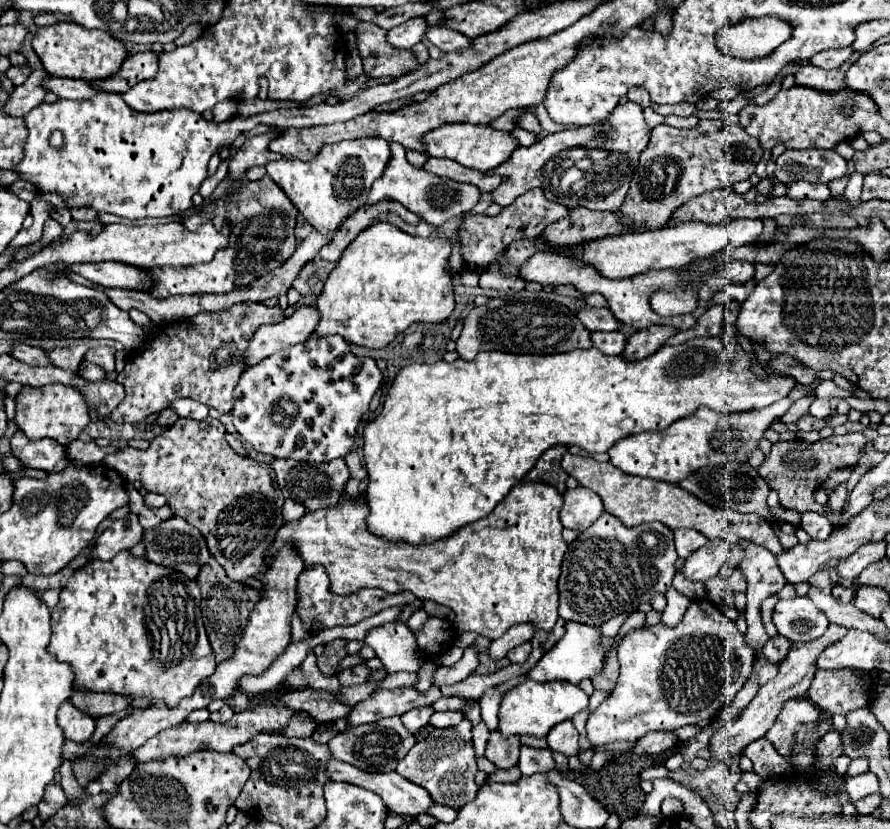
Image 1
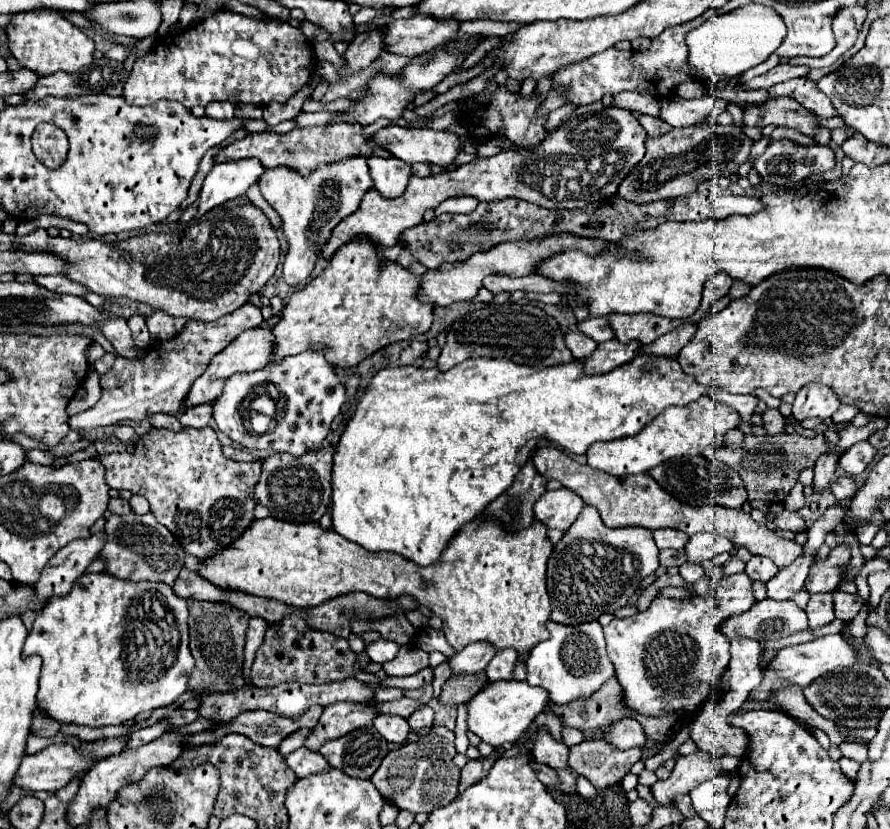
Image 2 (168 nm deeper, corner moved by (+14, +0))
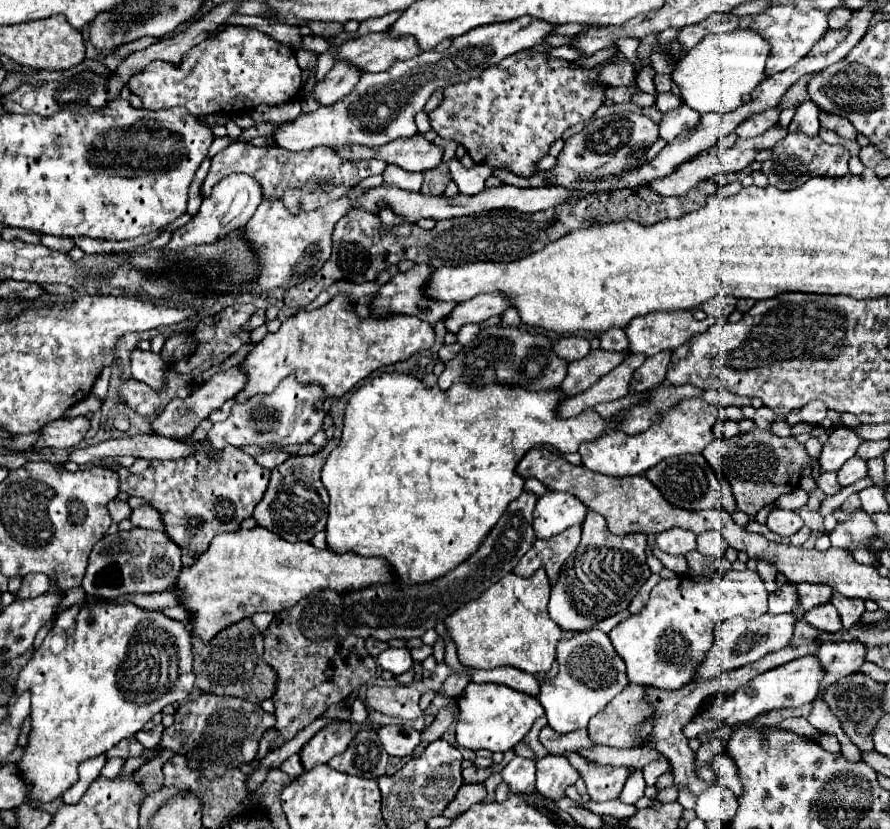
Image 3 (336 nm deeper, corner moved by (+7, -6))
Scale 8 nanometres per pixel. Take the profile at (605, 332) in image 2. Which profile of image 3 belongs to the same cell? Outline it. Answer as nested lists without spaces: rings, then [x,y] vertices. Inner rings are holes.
[[[609,328],[609,330],[599,334],[599,340],[601,340],[603,350],[625,352],[629,348],[629,342],[627,342],[627,336],[625,336],[623,328]]]

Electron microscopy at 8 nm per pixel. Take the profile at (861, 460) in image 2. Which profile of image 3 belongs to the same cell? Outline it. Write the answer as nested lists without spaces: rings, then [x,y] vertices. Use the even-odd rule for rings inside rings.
[[[853,456],[849,458],[843,468],[837,472],[837,480],[841,486],[849,486],[861,478],[867,476],[867,458],[859,458],[859,456]]]

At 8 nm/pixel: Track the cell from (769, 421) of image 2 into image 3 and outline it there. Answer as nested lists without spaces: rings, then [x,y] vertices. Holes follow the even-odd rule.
[[[763,406],[763,408],[759,408],[757,412],[755,412],[755,424],[757,424],[757,428],[761,428],[761,430],[771,430],[771,426],[773,426],[773,420],[775,420],[775,414],[773,414],[773,410],[769,410],[767,406]]]

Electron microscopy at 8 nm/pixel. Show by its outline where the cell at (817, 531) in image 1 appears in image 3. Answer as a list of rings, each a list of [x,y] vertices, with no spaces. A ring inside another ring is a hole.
[[[775,508],[771,510],[771,514],[767,516],[767,528],[779,536],[791,536],[795,534],[799,528],[803,526],[803,520],[797,512],[791,510],[781,510]]]

